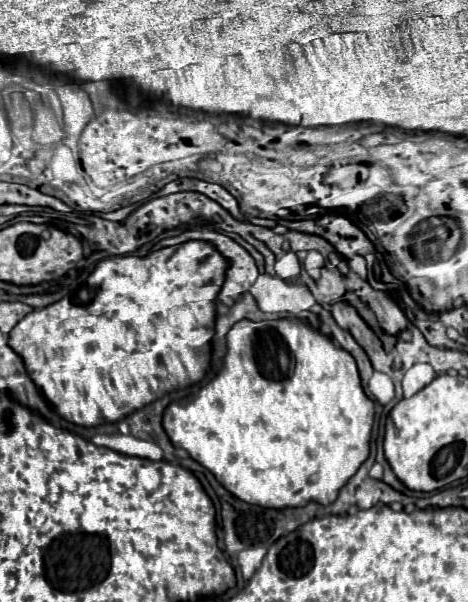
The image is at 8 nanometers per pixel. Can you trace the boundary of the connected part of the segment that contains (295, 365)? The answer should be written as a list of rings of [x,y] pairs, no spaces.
[[[286,318],[272,320],[272,324],[252,322],[252,320],[240,320],[238,324],[234,324],[230,328],[230,332],[226,334],[226,356],[222,360],[222,368],[216,374],[216,378],[201,388],[200,392],[180,401],[172,402],[164,410],[164,418],[162,418],[162,426],[164,426],[170,442],[178,448],[188,450],[188,454],[198,464],[208,468],[230,494],[234,494],[236,498],[240,498],[242,502],[248,502],[252,506],[274,508],[274,510],[296,508],[296,506],[304,506],[306,502],[332,504],[336,500],[340,488],[356,474],[360,464],[368,458],[373,422],[374,402],[364,394],[364,390],[360,386],[358,368],[356,368],[356,362],[352,360],[352,356],[344,348],[336,346],[328,336],[324,336],[306,322]]]

